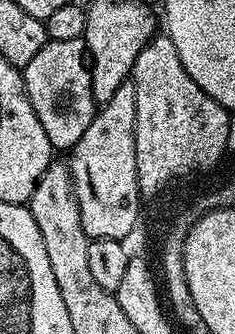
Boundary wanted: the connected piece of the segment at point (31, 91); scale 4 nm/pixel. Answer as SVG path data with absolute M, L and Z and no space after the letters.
M82 37L73 40L49 40L41 48L41 52L37 52L37 56L33 56L33 60L29 60L29 64L22 67L21 73L29 104L33 104L33 112L37 112L41 128L45 128L45 136L49 136L56 151L70 151L77 144L77 140L85 136L85 128L89 128L97 113Z

